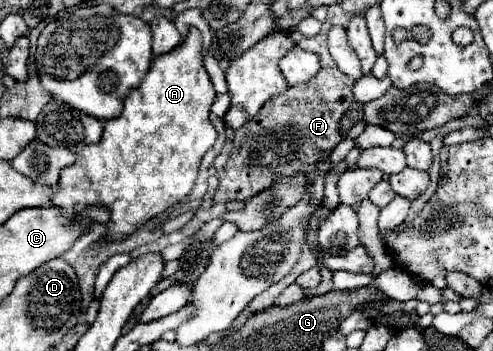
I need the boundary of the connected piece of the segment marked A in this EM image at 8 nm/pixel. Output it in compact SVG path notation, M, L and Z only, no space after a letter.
M190 28L188 36L172 52L156 56L144 82L136 90L130 90L124 100L124 110L120 118L110 118L104 122L102 142L80 150L76 162L60 172L58 194L52 198L52 204L64 208L64 214L70 218L84 218L82 208L86 204L104 204L112 218L108 222L106 238L118 240L126 234L132 234L150 218L162 214L182 198L190 194L196 184L198 168L202 156L216 142L216 130L210 122L210 106L216 100L216 90L204 68L202 56L202 36L198 28Z

